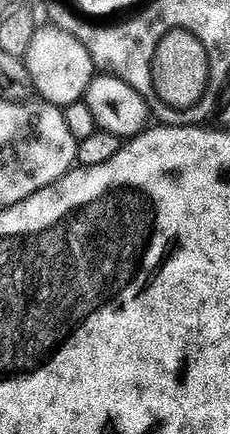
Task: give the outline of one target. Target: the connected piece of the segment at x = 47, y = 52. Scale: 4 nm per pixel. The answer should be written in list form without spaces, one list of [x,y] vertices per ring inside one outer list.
[[[52,24],[38,28],[35,40],[31,40],[31,48],[25,53],[24,59],[34,91],[53,106],[64,108],[82,101],[95,77],[95,67],[87,48],[83,48],[83,44],[75,40],[75,36]]]

